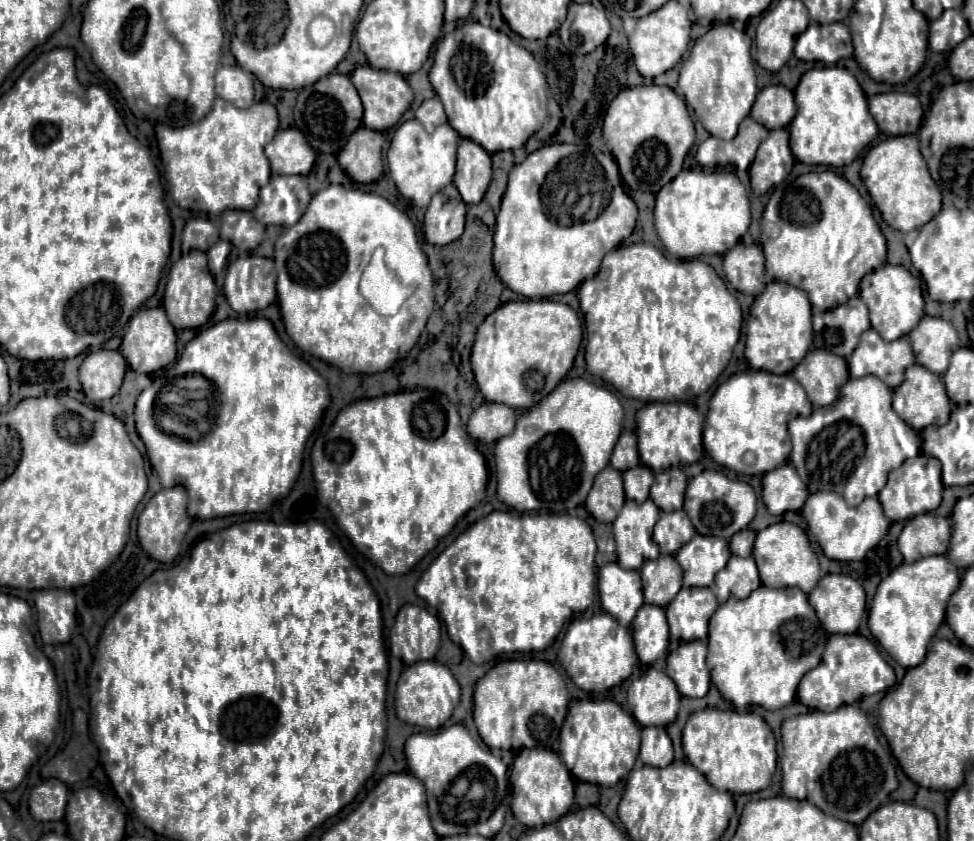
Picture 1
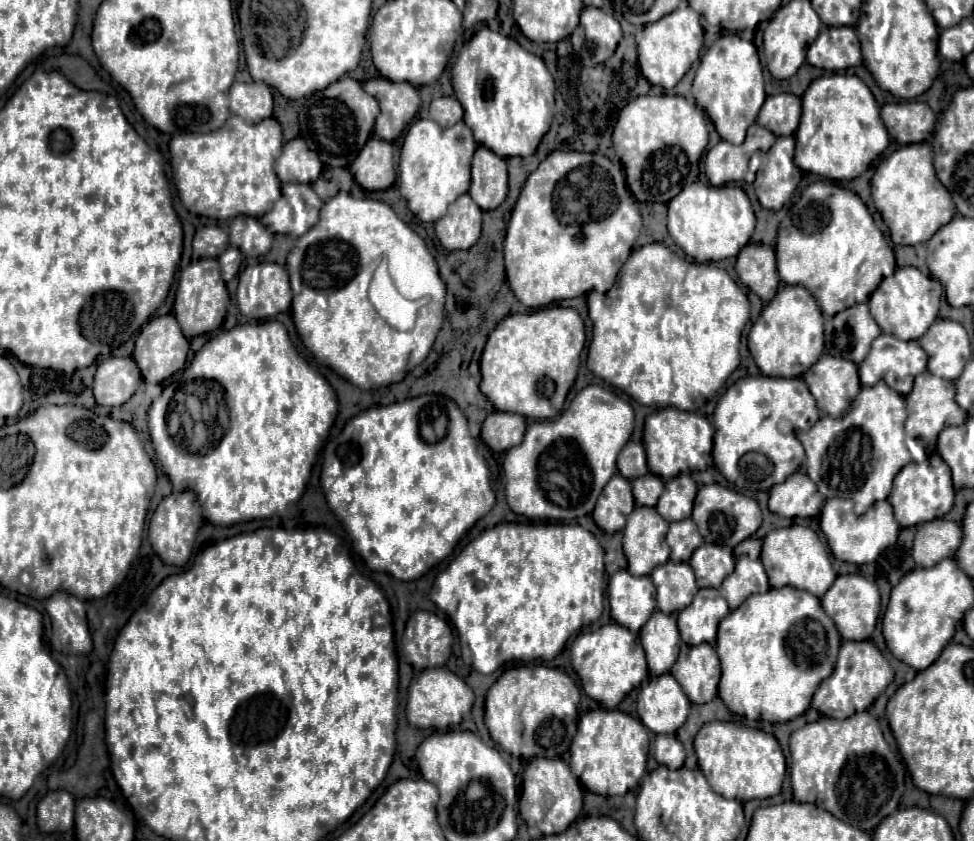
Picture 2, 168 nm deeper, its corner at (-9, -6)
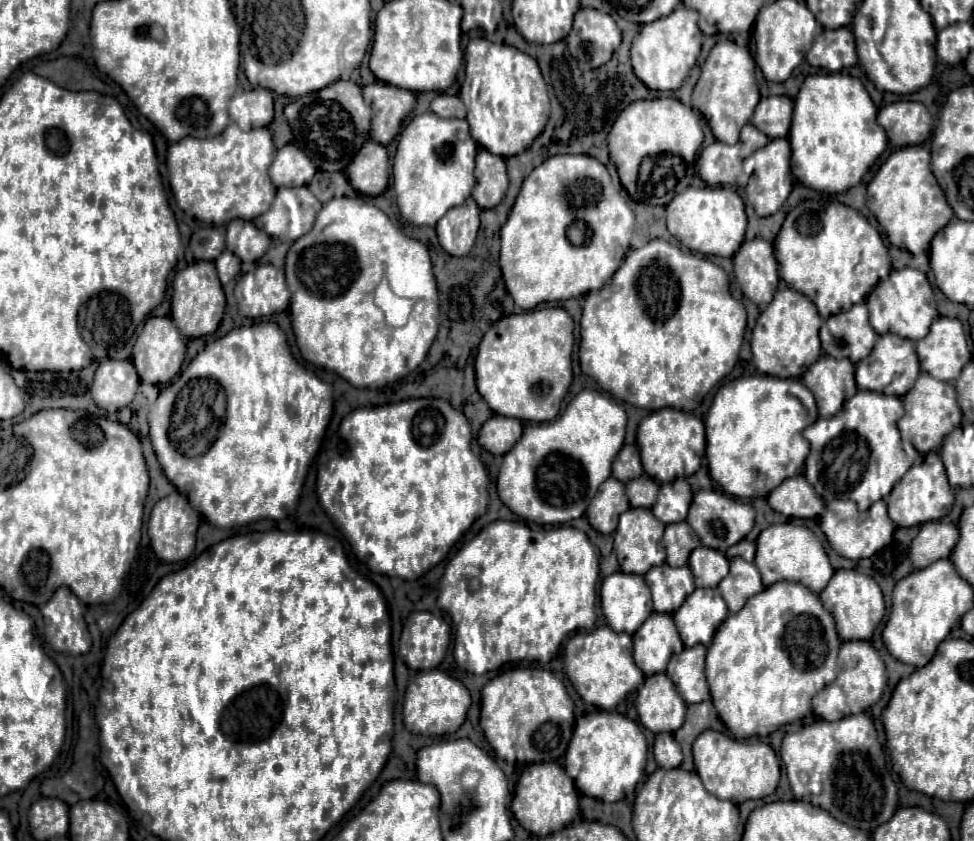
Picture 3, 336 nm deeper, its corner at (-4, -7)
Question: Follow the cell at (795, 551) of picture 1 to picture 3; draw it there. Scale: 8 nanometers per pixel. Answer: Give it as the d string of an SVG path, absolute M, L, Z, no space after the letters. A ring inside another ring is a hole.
M794 523L770 525L758 535L756 543L758 549L756 549L754 565L762 575L764 587L774 585L778 581L798 581L806 585L810 591L820 593L822 587L826 587L830 577L834 575L834 569L828 561L828 555L824 553L822 543L816 539L816 535L810 529L802 525L794 525Z

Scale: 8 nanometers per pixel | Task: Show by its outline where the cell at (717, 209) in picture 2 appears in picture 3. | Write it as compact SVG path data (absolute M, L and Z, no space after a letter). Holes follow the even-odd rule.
M688 187L666 205L668 231L688 249L702 255L732 257L744 241L744 201L732 187Z

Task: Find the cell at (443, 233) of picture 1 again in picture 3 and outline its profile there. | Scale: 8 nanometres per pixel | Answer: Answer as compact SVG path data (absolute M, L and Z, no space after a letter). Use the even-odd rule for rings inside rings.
M468 197L462 205L452 207L436 225L438 241L442 249L450 255L462 257L468 255L478 233L480 225L480 209L472 197Z

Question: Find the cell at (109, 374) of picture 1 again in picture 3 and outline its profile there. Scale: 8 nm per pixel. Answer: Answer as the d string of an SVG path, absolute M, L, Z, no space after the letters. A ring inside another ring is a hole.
M106 359L98 365L94 383L90 387L94 403L108 411L116 413L118 409L126 407L138 389L138 373L134 371L132 361L114 361Z

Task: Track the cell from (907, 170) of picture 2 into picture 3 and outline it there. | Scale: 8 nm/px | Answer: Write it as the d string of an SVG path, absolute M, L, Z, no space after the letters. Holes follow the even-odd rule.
M926 145L902 147L894 151L868 183L868 209L896 247L918 255L928 249L930 239L954 217L944 191L930 171L930 149Z

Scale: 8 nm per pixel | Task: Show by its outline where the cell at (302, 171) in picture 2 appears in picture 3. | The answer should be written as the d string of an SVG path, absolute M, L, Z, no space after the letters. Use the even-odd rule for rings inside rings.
M292 143L278 149L270 165L270 179L276 187L306 185L315 173L315 164L310 163L310 159L306 159L306 155Z

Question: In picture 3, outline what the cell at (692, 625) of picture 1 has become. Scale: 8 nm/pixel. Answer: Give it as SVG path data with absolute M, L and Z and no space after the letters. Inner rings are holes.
M696 589L674 613L674 623L686 647L698 643L710 645L718 623L722 623L726 615L728 607L718 589Z

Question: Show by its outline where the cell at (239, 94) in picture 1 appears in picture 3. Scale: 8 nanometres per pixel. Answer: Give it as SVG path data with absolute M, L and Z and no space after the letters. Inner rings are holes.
M252 89L232 97L230 101L230 119L242 127L242 131L250 131L254 127L266 127L274 117L272 93L268 89Z

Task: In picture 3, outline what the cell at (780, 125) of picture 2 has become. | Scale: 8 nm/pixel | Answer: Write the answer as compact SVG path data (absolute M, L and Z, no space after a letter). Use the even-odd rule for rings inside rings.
M784 95L760 99L750 123L756 129L760 129L764 135L768 135L770 139L788 137L790 121L792 121L792 107L794 107L794 101Z

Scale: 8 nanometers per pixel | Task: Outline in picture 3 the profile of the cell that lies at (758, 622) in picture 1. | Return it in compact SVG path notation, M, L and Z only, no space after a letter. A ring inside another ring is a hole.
M780 581L750 597L744 607L730 613L718 627L706 655L706 677L714 707L726 727L738 737L770 735L780 725L794 723L810 711L812 697L836 679L836 655L840 639L834 619L822 607L816 593L802 583Z

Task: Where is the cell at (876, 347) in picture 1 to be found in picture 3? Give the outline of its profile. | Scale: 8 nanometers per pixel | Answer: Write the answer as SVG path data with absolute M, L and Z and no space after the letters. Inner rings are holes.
M894 333L880 335L872 353L866 359L862 359L862 363L856 365L858 389L882 391L886 395L896 395L896 397L906 395L906 391L910 391L910 387L914 387L918 375L920 375L920 365L918 365L918 355L914 351L914 343L910 339L902 339Z

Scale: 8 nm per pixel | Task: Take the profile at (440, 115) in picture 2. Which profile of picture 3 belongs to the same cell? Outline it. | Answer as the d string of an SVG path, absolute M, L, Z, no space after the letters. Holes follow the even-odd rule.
M440 93L440 95L436 95L436 97L432 99L430 111L436 113L438 117L442 117L442 119L450 119L450 117L464 119L464 117L466 117L466 107L464 107L464 103L460 101L460 97L456 97L456 95L446 95L446 93Z

